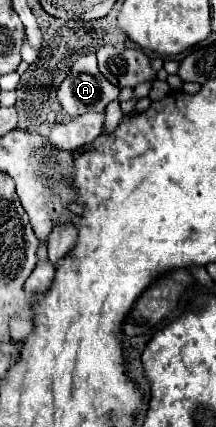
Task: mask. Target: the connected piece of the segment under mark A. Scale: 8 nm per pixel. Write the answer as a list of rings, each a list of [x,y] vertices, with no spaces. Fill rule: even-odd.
[[[80,56],[64,82],[58,86],[58,102],[70,116],[82,116],[86,112],[104,112],[106,104],[116,100],[120,88],[112,86],[98,70],[96,56]]]

